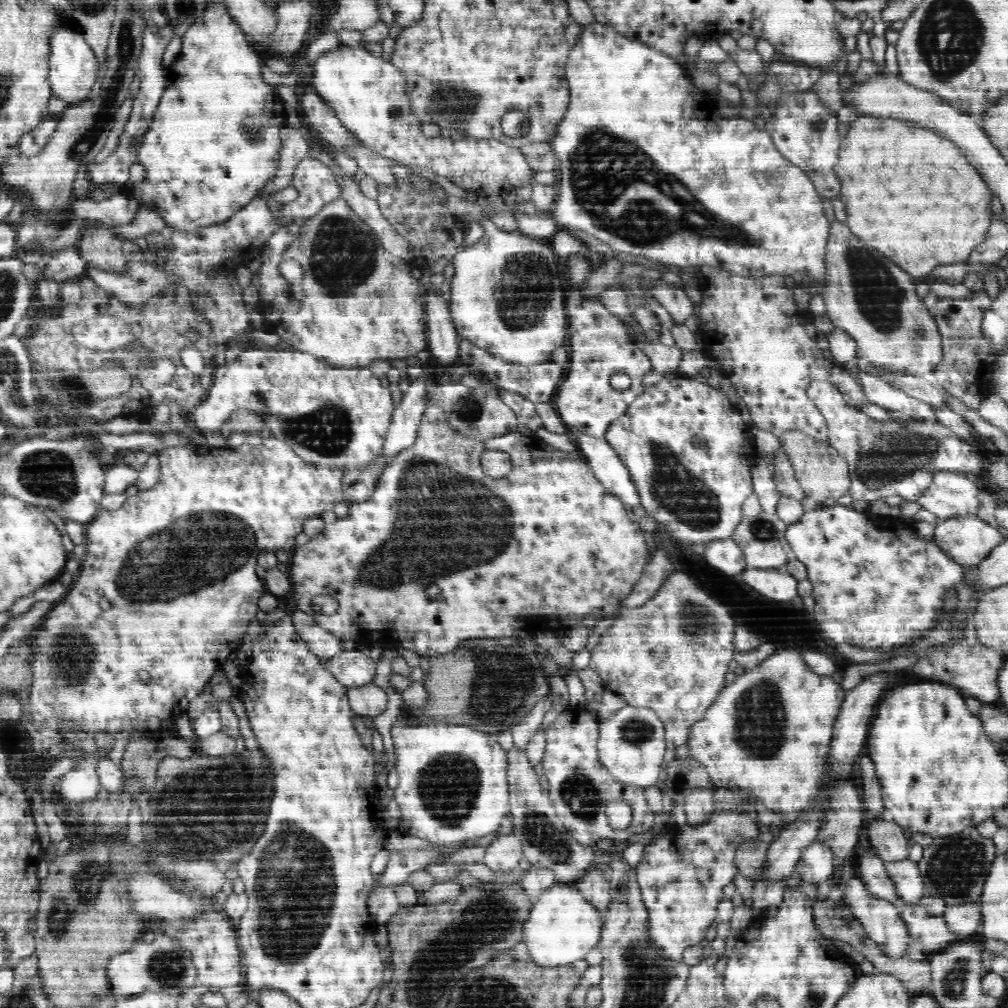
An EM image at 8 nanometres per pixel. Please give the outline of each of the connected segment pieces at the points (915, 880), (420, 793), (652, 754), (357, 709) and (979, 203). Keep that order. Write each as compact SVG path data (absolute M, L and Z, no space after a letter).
M910 858L900 862L885 863L887 875L894 881L896 894L901 902L913 903L924 897L923 878L919 869L919 863Z
M396 721L390 730L392 740L394 742L394 750L396 753L395 766L397 773L399 774L398 786L395 787L395 800L401 812L401 833L408 834L408 836L418 836L422 840L428 840L432 844L438 846L452 846L456 849L460 847L461 843L468 844L472 840L478 840L482 836L491 834L492 832L500 828L502 818L509 813L510 806L510 793L508 783L508 770L509 763L507 758L507 751L500 747L497 737L493 734L485 732L478 732L472 730L467 726L462 725L447 725L446 723L430 723L420 725L402 725L402 721Z
M626 705L600 721L598 758L618 782L642 788L659 785L666 765L666 748L663 722L652 709Z
M374 683L361 687L348 687L347 697L351 710L361 717L372 719L386 710L388 699L384 690Z
M863 115L858 117L852 124L848 136L842 140L842 146L840 146L840 156L837 163L834 165L835 174L838 174L838 178L842 180L842 202L846 206L846 212L848 212L848 220L844 222L850 227L852 233L856 234L863 244L866 246L872 246L872 248L878 248L884 256L888 256L894 264L898 264L902 270L906 270L912 277L922 279L928 279L934 269L944 265L954 264L956 262L965 261L972 250L976 246L980 246L986 238L986 226L990 226L990 204L992 204L992 192L986 188L984 180L980 178L980 174L976 172L974 166L968 164L965 155L962 156L962 152L958 150L956 144L952 144L950 140L938 136L936 132L932 130L926 130L926 128L912 128L908 126L906 122L902 122L902 119L882 118L882 116Z

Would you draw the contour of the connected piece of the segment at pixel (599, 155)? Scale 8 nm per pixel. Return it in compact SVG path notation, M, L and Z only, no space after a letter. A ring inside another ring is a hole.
M598 22L589 24L584 28L578 43L569 52L566 79L570 87L570 103L567 106L566 115L558 124L555 137L550 140L552 150L558 158L558 190L555 195L552 219L564 224L565 230L578 228L578 230L592 234L598 240L610 244L616 250L616 254L628 252L628 254L642 256L642 258L652 260L657 266L673 264L686 268L708 264L744 278L760 278L772 274L796 276L798 272L802 278L810 278L810 284L818 282L818 286L825 285L826 263L823 260L823 252L826 250L831 222L824 215L821 196L817 193L812 180L801 167L794 166L777 149L768 131L756 130L754 120L741 117L726 120L712 115L712 112L710 114L710 108L698 107L694 110L696 102L698 106L708 105L706 96L709 94L698 89L691 78L688 78L687 64L683 60L657 52L645 43L620 35L614 27ZM656 182L666 182L666 194L656 186Z

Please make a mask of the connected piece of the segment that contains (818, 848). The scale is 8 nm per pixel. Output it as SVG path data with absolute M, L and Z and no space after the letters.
M817 840L803 848L795 870L802 881L820 884L832 878L836 863L830 847Z

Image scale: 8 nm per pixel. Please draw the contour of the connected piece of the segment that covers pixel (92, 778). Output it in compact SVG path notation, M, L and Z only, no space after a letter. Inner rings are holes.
M60 735L63 739L69 739L77 749L82 750L87 755L85 758L80 757L79 764L60 778L58 791L60 791L63 801L72 805L82 805L94 801L101 786L96 768L98 768L98 762L105 756L98 753L98 745L94 738L90 738L89 735Z

